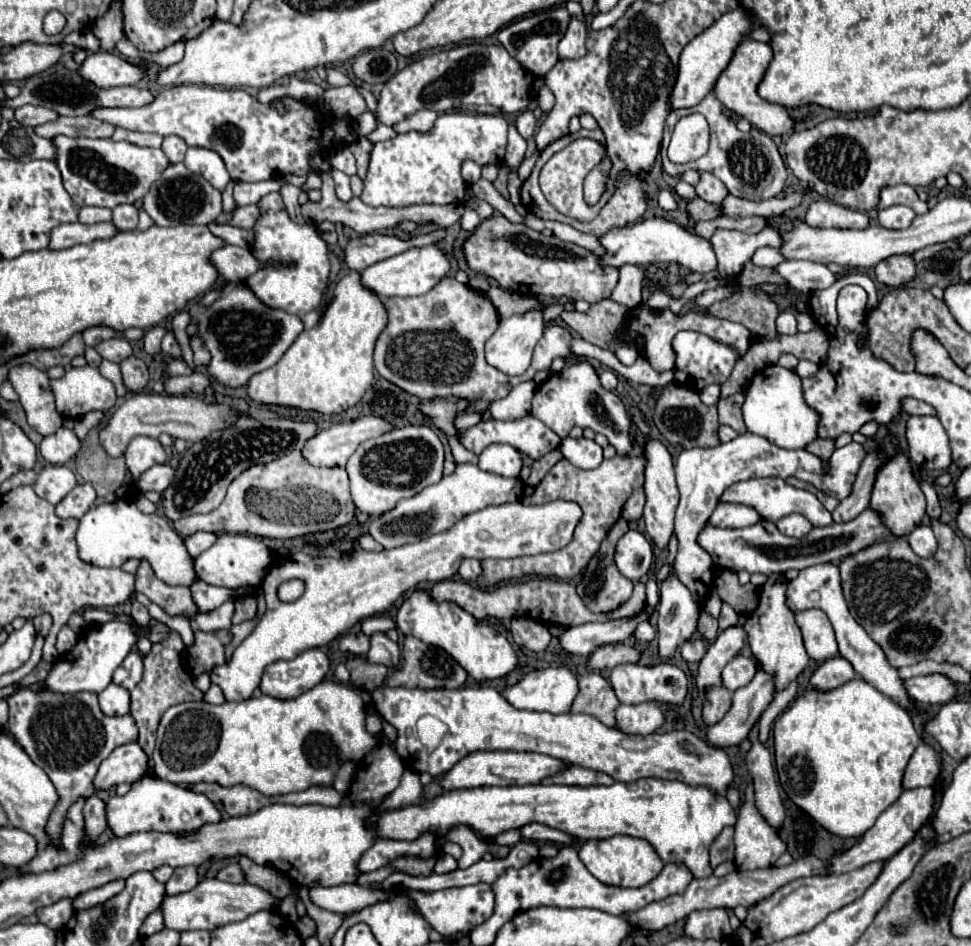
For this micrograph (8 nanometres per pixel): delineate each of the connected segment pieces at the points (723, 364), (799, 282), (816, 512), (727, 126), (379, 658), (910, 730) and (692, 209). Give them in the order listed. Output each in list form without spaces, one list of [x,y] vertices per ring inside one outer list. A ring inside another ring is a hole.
[[[679,332],[673,340],[673,350],[677,354],[675,382],[679,382],[695,392],[703,390],[709,384],[723,384],[729,378],[735,362],[739,360],[739,354],[731,346],[719,344],[711,338],[707,338],[705,334],[697,334],[697,332]]]
[[[787,260],[781,262],[777,270],[789,282],[791,288],[801,290],[805,294],[829,288],[837,280],[837,276],[825,264],[809,260]]]
[[[751,478],[751,480],[745,480],[745,482],[737,482],[735,486],[729,486],[723,492],[721,502],[739,502],[739,504],[751,506],[751,508],[755,508],[759,512],[761,518],[771,520],[771,522],[777,522],[779,518],[783,518],[783,516],[787,516],[791,512],[799,512],[813,526],[829,526],[829,524],[833,524],[831,512],[817,500],[815,494],[811,494],[807,490],[793,488],[783,478]]]
[[[707,94],[695,108],[673,110],[667,116],[667,122],[665,122],[665,136],[671,136],[675,124],[679,122],[679,118],[683,118],[683,116],[687,116],[691,112],[699,112],[699,114],[703,114],[707,118],[707,122],[711,126],[711,142],[715,142],[715,144],[709,146],[709,152],[703,158],[689,164],[689,168],[707,170],[707,172],[715,174],[727,186],[727,190],[737,198],[763,200],[776,197],[783,191],[788,172],[775,142],[767,135],[767,148],[765,134],[761,130],[755,130],[755,128],[751,132],[737,130],[735,122],[725,114],[723,106],[719,104],[719,100],[713,94]],[[735,154],[739,154],[739,158],[735,158]]]
[[[375,632],[371,634],[371,648],[367,652],[367,660],[395,668],[399,664],[399,646],[383,632]]]
[[[853,678],[829,692],[809,688],[781,712],[773,724],[773,734],[777,774],[783,790],[803,812],[839,838],[863,836],[879,814],[899,798],[903,792],[903,772],[921,742],[907,710],[861,678]]]
[[[693,198],[687,202],[687,214],[691,220],[701,222],[701,220],[713,220],[713,218],[721,216],[721,210],[719,210],[719,206],[709,204],[701,198]]]

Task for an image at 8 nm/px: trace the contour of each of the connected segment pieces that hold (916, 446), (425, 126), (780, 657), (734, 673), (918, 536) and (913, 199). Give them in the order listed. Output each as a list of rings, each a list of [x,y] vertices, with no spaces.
[[[937,416],[907,420],[907,442],[909,458],[919,470],[947,470],[951,464],[949,436],[943,430]]]
[[[417,110],[415,114],[407,116],[405,120],[397,122],[393,126],[395,132],[407,132],[407,130],[429,130],[431,128],[431,122],[435,122],[437,118],[437,112],[433,110]]]
[[[771,574],[759,590],[757,608],[743,622],[743,630],[747,632],[747,642],[753,650],[753,658],[773,678],[775,692],[787,688],[787,684],[793,678],[797,678],[809,664],[809,656],[801,640],[801,632],[795,624],[793,612],[787,606],[787,584],[789,580],[785,578],[785,574]]]
[[[739,654],[725,666],[723,684],[729,690],[739,690],[747,686],[755,674],[757,674],[757,662],[753,658],[745,658]]]
[[[917,526],[909,536],[907,542],[911,550],[921,558],[931,558],[937,552],[937,540],[933,536],[931,526]]]
[[[897,184],[897,186],[883,188],[879,208],[887,208],[887,206],[893,206],[893,204],[905,204],[905,206],[913,208],[915,214],[925,214],[929,210],[927,202],[921,202],[915,188],[909,186],[909,184]]]

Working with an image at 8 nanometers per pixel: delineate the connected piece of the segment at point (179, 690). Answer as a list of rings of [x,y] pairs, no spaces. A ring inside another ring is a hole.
[[[171,632],[171,638],[167,638],[167,642],[161,642],[159,646],[155,646],[155,656],[145,656],[145,674],[143,680],[135,686],[135,690],[131,690],[131,716],[137,722],[139,728],[139,746],[145,750],[149,762],[147,762],[147,772],[143,776],[153,774],[153,746],[155,746],[155,730],[157,724],[163,716],[163,712],[179,702],[201,702],[203,700],[203,692],[197,690],[191,682],[191,674],[187,674],[185,664],[183,664],[183,652],[185,652],[185,644],[181,640],[181,636],[177,632]]]

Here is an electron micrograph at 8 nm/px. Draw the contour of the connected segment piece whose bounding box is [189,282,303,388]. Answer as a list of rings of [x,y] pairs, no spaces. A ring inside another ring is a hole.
[[[231,282],[225,284],[221,296],[211,306],[203,306],[201,302],[189,306],[189,316],[191,322],[199,326],[195,336],[203,340],[211,354],[211,360],[205,366],[209,378],[227,388],[241,388],[257,372],[275,366],[303,332],[303,320],[299,316],[271,308],[263,304],[245,284]]]

